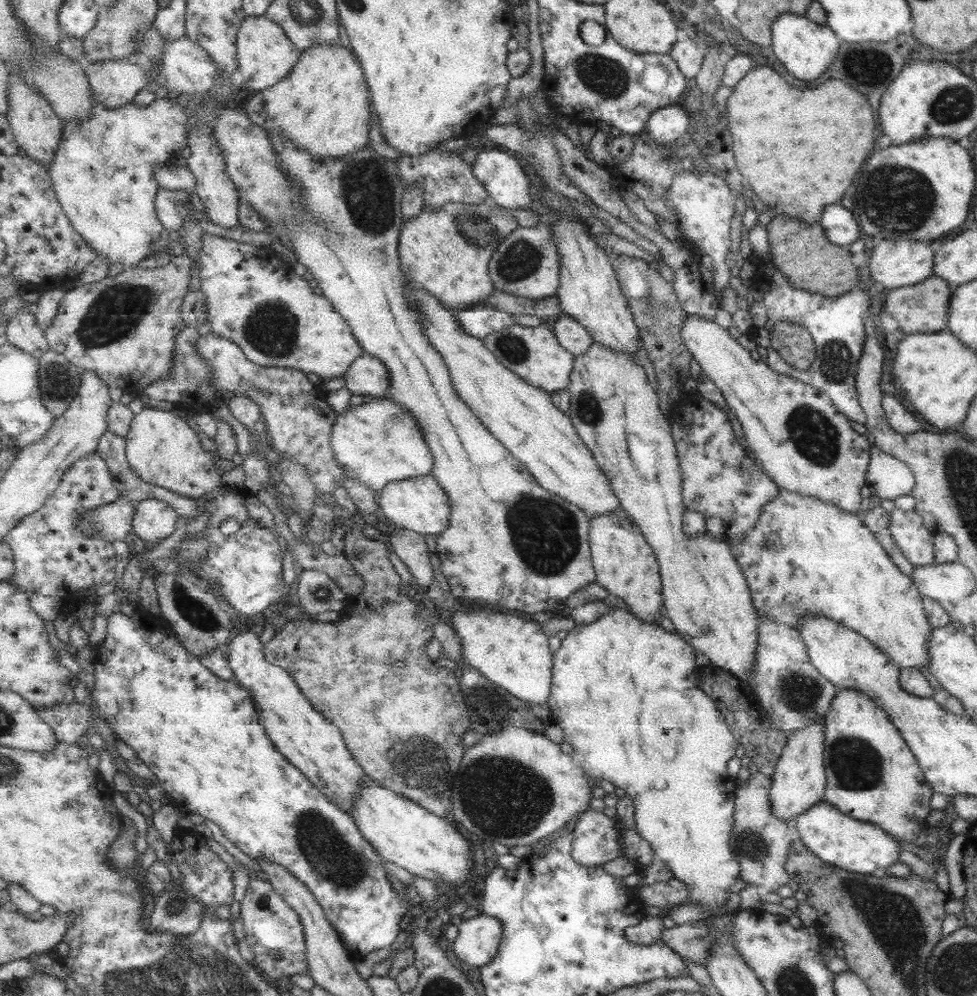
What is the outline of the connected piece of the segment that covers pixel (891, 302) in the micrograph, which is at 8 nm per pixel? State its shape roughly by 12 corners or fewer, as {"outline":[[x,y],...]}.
{"outline":[[934,274],[890,290],[905,336],[947,328],[952,288]]}

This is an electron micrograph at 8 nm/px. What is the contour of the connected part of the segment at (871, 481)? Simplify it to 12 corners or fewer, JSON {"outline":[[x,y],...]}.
{"outline":[[871,447],[865,475],[871,494],[884,500],[910,495],[908,465]]}

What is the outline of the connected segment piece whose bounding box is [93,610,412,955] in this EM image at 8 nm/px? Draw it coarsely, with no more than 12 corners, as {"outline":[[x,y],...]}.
{"outline":[[110,617],[101,719],[349,948],[398,940],[384,857],[164,618]]}

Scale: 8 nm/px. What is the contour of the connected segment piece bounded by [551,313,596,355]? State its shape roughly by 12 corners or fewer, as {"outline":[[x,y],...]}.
{"outline":[[568,313],[551,321],[564,348],[586,354],[596,341]]}

